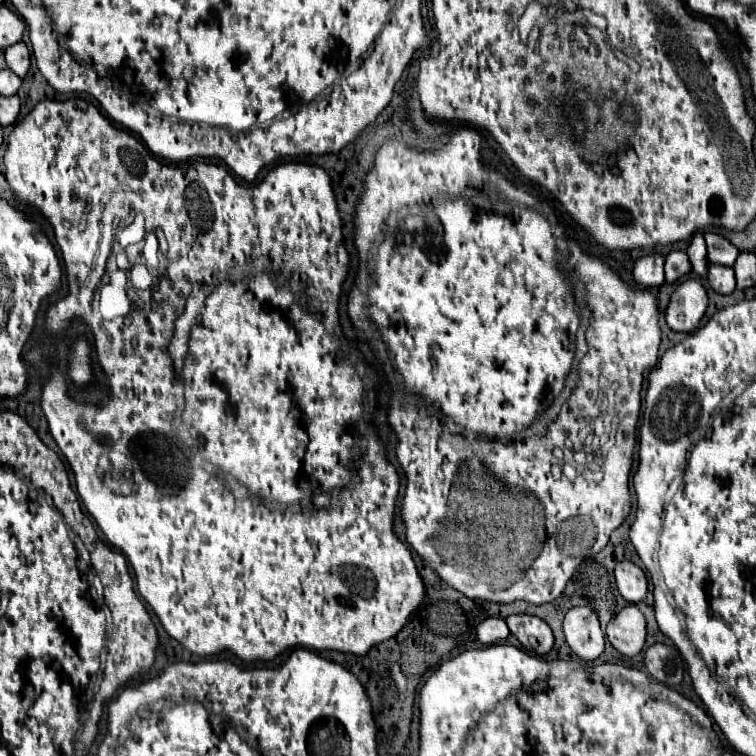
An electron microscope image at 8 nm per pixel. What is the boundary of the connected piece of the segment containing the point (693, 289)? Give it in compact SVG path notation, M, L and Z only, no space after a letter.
M686 279L670 297L666 323L672 331L694 331L708 309L708 293L696 279Z

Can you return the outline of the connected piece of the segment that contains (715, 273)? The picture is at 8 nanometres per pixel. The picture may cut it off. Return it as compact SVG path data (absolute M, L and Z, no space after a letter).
M710 265L708 273L708 283L716 293L730 295L736 289L736 279L734 279L734 269L724 267L724 265Z

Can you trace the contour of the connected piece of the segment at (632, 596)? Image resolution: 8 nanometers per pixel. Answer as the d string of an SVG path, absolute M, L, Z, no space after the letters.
M622 561L616 565L616 585L620 595L630 601L630 603L638 603L646 597L648 593L648 579L644 575L644 571L634 565L632 561Z

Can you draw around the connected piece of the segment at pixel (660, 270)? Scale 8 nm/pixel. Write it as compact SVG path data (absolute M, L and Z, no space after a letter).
M646 255L636 261L634 279L642 287L660 287L664 283L664 257Z

